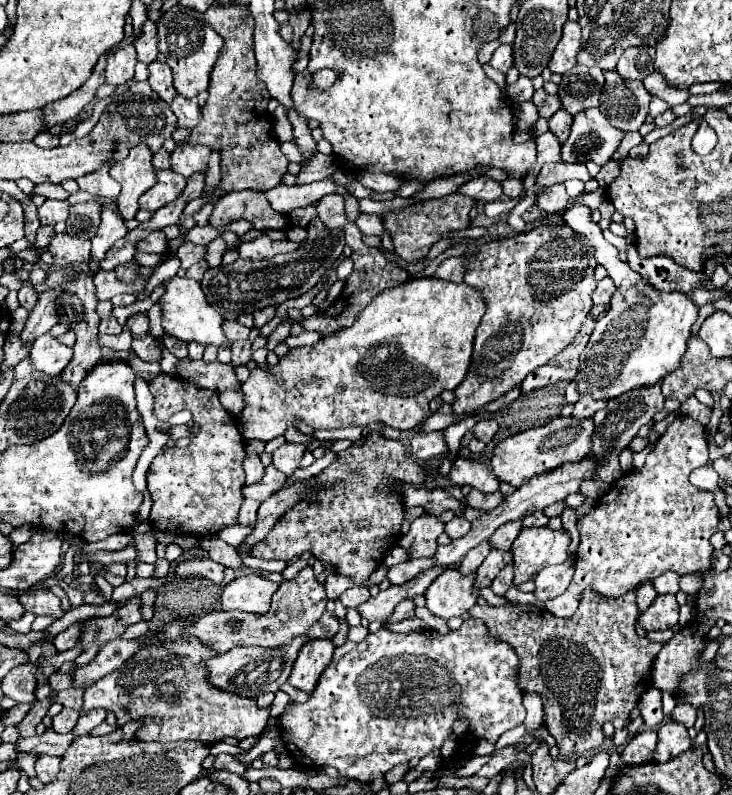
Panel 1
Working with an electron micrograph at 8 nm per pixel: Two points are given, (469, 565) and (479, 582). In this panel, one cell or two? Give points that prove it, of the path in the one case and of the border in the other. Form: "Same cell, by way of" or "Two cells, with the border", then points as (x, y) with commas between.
Two cells, with the border (475, 574), (478, 571), (478, 568), (482, 565), (482, 562), (484, 562), (484, 560), (488, 557), (488, 554), (490, 554), (491, 549)

